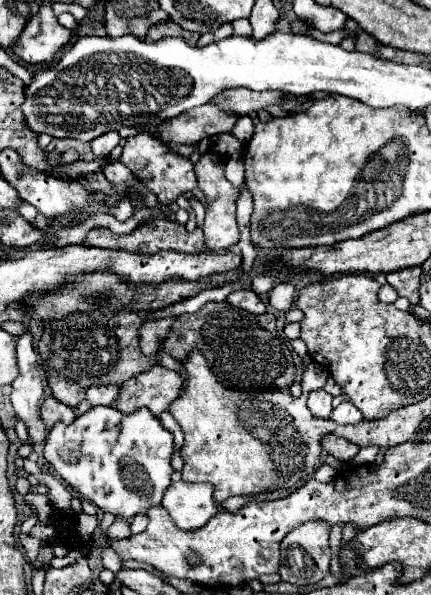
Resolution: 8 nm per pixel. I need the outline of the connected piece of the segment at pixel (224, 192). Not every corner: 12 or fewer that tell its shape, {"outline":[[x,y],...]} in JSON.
{"outline":[[206,152],[194,166],[210,208],[202,226],[216,254],[240,242],[238,190]]}

